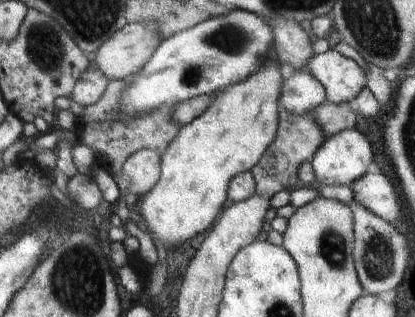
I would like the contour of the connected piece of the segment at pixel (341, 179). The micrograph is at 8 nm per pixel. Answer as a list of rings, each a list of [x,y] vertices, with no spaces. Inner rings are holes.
[[[351,129],[328,137],[311,164],[319,185],[350,186],[366,175],[372,160],[372,144],[358,130]]]

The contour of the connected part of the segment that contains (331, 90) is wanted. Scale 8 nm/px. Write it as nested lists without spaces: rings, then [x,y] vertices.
[[[329,49],[324,54],[316,54],[306,65],[313,78],[326,90],[326,97],[330,103],[352,103],[360,93],[368,86],[368,74],[362,70],[354,60],[338,54]]]

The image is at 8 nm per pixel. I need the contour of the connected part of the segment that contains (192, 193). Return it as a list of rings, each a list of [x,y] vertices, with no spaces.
[[[265,59],[264,62],[261,62],[260,70],[255,71],[247,80],[244,80],[242,84],[234,84],[216,94],[215,99],[211,102],[211,105],[207,108],[204,114],[181,128],[180,135],[173,141],[173,144],[163,156],[163,176],[161,183],[157,188],[154,188],[154,191],[150,195],[144,197],[141,205],[141,210],[144,210],[144,218],[146,218],[146,222],[152,226],[152,228],[147,228],[146,232],[150,233],[150,236],[152,236],[159,250],[164,252],[164,250],[168,250],[168,247],[180,246],[180,244],[184,244],[184,242],[196,238],[196,236],[202,234],[202,232],[210,232],[210,230],[216,226],[225,208],[230,204],[229,189],[234,178],[246,173],[247,171],[251,171],[264,155],[266,148],[268,148],[268,146],[270,146],[270,144],[272,144],[276,139],[279,122],[278,102],[281,99],[282,82],[283,77],[280,68],[272,61],[267,61],[267,59]]]

